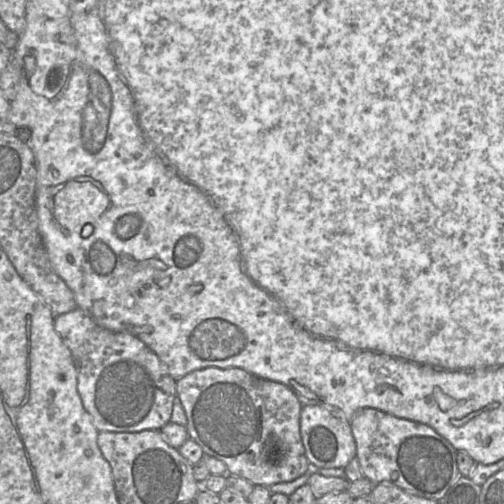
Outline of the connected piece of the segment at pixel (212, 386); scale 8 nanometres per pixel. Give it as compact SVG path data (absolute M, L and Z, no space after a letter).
M207 367L195 370L177 379L177 396L186 413L187 424L185 427L188 437L201 447L205 455L221 460L227 466L227 474L245 478L253 485L271 486L279 482L290 482L312 470L300 435L300 414L303 405L295 393L283 383L264 379L240 367Z

